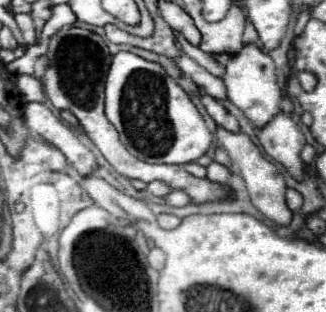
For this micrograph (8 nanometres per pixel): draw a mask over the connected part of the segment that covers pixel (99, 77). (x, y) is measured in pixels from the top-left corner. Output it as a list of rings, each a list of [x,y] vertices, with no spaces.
[[[79,27],[61,29],[57,35],[51,37],[47,57],[49,57],[49,67],[45,71],[47,99],[51,99],[55,109],[69,109],[77,117],[81,131],[91,139],[91,143],[103,153],[103,157],[119,175],[127,179],[141,179],[145,183],[151,183],[155,179],[165,181],[169,187],[185,191],[193,203],[221,201],[229,195],[229,187],[221,187],[219,183],[209,183],[207,179],[197,179],[189,175],[183,165],[151,165],[151,163],[133,159],[133,155],[125,151],[125,147],[119,141],[117,129],[105,119],[105,111],[103,111],[105,75],[109,71],[111,53],[107,49],[107,43],[99,35]]]

